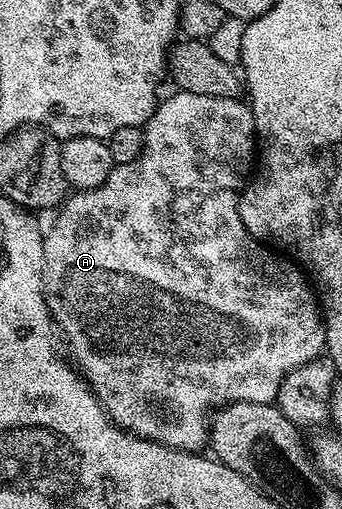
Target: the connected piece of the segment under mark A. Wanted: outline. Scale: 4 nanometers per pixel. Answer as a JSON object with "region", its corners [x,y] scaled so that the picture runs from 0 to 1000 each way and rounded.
{"region":[[[518,177],[518,179],[509,179],[509,183],[512,183],[512,185],[509,185],[509,189],[494,189],[494,191],[488,191],[488,193],[485,193],[485,196],[482,196],[482,191],[480,191],[480,194],[474,194],[474,196],[471,196],[471,198],[468,198],[468,202],[462,202],[462,206],[459,206],[459,214],[453,214],[453,218],[450,218],[450,220],[447,220],[447,222],[444,222],[444,224],[442,224],[442,226],[436,226],[436,238],[430,238],[430,242],[427,242],[427,244],[424,244],[424,246],[421,246],[421,248],[418,248],[418,257],[421,257],[421,261],[424,261],[424,277],[421,277],[421,279],[418,279],[418,295],[415,295],[415,297],[412,297],[412,301],[409,301],[409,303],[406,303],[406,310],[395,310],[395,318],[371,318],[371,320],[368,320],[368,322],[348,322],[348,324],[339,324],[339,326],[336,326],[336,328],[330,328],[330,332],[327,332],[327,334],[325,334],[325,342],[313,342],[313,358],[301,358],[301,360],[298,360],[298,361],[292,361],[292,363],[289,363],[289,365],[278,365],[278,367],[275,367],[275,369],[254,369],[254,371],[246,371],[246,373],[225,373],[225,375],[216,375],[216,377],[213,377],[213,379],[211,379],[211,383],[205,383],[205,385],[202,385],[202,387],[199,387],[199,391],[193,391],[193,393],[190,393],[190,395],[187,395],[187,399],[181,399],[181,401],[178,401],[178,403],[175,403],[175,409],[173,409],[173,415],[170,415],[170,417],[167,417],[167,418],[164,418],[164,422],[167,422],[167,420],[170,420],[170,424],[167,424],[167,426],[161,426],[161,428],[158,428],[158,432],[155,432],[155,450],[149,450],[149,452],[146,452],[146,456],[143,456],[143,450],[140,450],[140,454],[135,454],[135,456],[132,456],[132,458],[129,458],[129,464],[126,464],[126,470],[129,470],[129,473],[132,473],[132,527],[129,527],[129,530],[123,530],[123,532],[120,532],[120,542],[123,542],[123,546],[126,546],[126,572],[129,572],[129,578],[132,578],[132,587],[135,587],[135,589],[137,589],[137,593],[140,593],[140,601],[143,601],[143,617],[146,617],[146,621],[152,621],[152,625],[155,625],[155,633],[158,633],[158,639],[164,639],[164,642],[167,642],[167,644],[170,644],[170,646],[173,646],[173,652],[175,652],[175,658],[178,658],[178,652],[181,652],[181,656],[184,656],[184,658],[190,658],[190,668],[193,668],[193,672],[196,672],[196,674],[202,674],[202,692],[205,692],[205,694],[202,694],[202,692],[199,692],[199,697],[202,697],[202,699],[205,699],[205,701],[211,701],[211,705],[213,705],[213,707],[216,707],[216,709],[219,709],[219,715],[222,715],[222,721],[225,721],[225,723],[228,723],[228,725],[231,725],[231,729],[234,729],[234,733],[237,733],[237,737],[240,737],[240,739],[246,739],[246,741],[249,741],[249,745],[251,745],[251,749],[254,749],[254,752],[257,752],[257,756],[260,756],[260,760],[263,760],[263,762],[269,762],[269,766],[272,766],[272,770],[275,770],[275,772],[278,772],[278,776],[284,776],[284,788],[287,788],[287,790],[292,790],[292,794],[295,794],[295,798],[298,798],[298,802],[304,802],[304,804],[307,804],[307,811],[313,811],[313,813],[316,813],[316,815],[319,815],[319,821],[322,821],[322,825],[327,825],[327,827],[330,827],[330,831],[336,831],[336,833],[342,833],[342,835],[345,835],[345,837],[348,837],[348,839],[354,839],[354,841],[360,841],[360,843],[365,843],[365,847],[368,847],[368,849],[383,849],[383,851],[389,851],[389,855],[392,855],[392,857],[415,857],[415,861],[418,861],[418,862],[424,862],[424,864],[450,864],[450,866],[453,866],[453,868],[465,868],[465,870],[468,870],[468,872],[482,872],[482,874],[485,874],[485,876],[488,876],[488,878],[494,878],[494,880],[520,880],[520,882],[523,882],[523,884],[535,884],[535,886],[538,886],[538,888],[570,888],[570,890],[585,890],[585,888],[588,888],[588,886],[591,886],[591,882],[596,882],[596,880],[599,880],[599,878],[602,878],[602,872],[605,872],[605,827],[608,827],[608,825],[611,825],[611,823],[614,823],[614,817],[617,817],[617,811],[620,811],[620,809],[623,809],[623,807],[626,807],[626,806],[632,806],[632,804],[637,804],[637,802],[643,802],[643,800],[649,800],[649,798],[655,798],[655,796],[664,796],[664,794],[684,794],[684,790],[687,790],[687,788],[693,788],[693,786],[696,786],[696,788],[699,788],[699,790],[746,790],[746,792],[749,792],[749,794],[798,794],[798,792],[801,792],[801,788],[807,788],[807,782],[810,782],[810,768],[813,768],[813,766],[816,766],[816,758],[819,758],[819,756],[822,756],[822,752],[825,752],[825,750],[827,750],[827,743],[830,743],[830,741],[833,741],[833,739],[836,739],[836,735],[842,735],[842,733],[845,733],[845,731],[848,731],[848,729],[851,729],[851,727],[863,727],[863,725],[865,725],[865,723],[871,723],[871,721],[874,721],[874,719],[886,719],[886,717],[889,717],[889,715],[895,715],[895,713],[898,713],[898,711],[909,711],[909,709],[912,709],[912,707],[921,707],[921,705],[930,705],[930,701],[936,701],[936,699],[939,699],[939,697],[942,697],[942,694],[947,694],[947,692],[950,692],[950,690],[953,690],[953,680],[950,680],[950,639],[947,639],[947,635],[944,635],[944,621],[942,621],[942,615],[939,615],[939,613],[936,613],[936,611],[933,611],[933,589],[930,589],[930,583],[927,583],[927,582],[924,582],[924,580],[921,580],[921,574],[918,574],[918,568],[915,568],[915,566],[912,566],[912,564],[909,564],[909,558],[906,558],[906,552],[904,552],[904,550],[901,550],[901,548],[895,548],[895,550],[898,550],[898,552],[892,552],[892,550],[889,550],[889,546],[886,546],[886,544],[880,544],[880,534],[883,534],[883,528],[880,528],[880,527],[877,527],[877,525],[871,525],[871,521],[868,521],[868,519],[865,519],[865,517],[860,517],[860,513],[857,513],[857,511],[854,511],[854,509],[845,509],[845,511],[848,511],[848,513],[845,513],[845,511],[830,511],[830,507],[827,507],[827,505],[822,505],[822,503],[819,503],[819,499],[822,499],[822,501],[825,501],[825,497],[822,497],[822,495],[819,495],[819,493],[810,493],[810,491],[801,491],[801,489],[798,489],[798,487],[795,487],[795,485],[787,485],[787,487],[789,487],[789,489],[787,489],[787,487],[772,487],[772,483],[769,483],[769,481],[763,481],[763,479],[772,479],[772,477],[766,477],[766,473],[763,473],[763,472],[760,472],[760,470],[754,470],[754,466],[746,466],[746,464],[737,464],[737,460],[734,460],[734,458],[728,458],[728,456],[725,456],[725,454],[722,454],[722,450],[716,450],[716,446],[713,446],[713,444],[711,444],[711,428],[699,428],[699,413],[696,413],[696,411],[693,411],[693,397],[696,397],[696,391],[699,391],[699,379],[702,379],[702,377],[705,377],[705,375],[708,375],[708,369],[711,369],[711,360],[708,360],[708,361],[705,361],[705,344],[711,344],[711,342],[713,342],[713,338],[716,338],[716,336],[722,336],[722,334],[725,334],[725,330],[728,330],[728,336],[731,336],[731,330],[734,330],[734,324],[737,324],[737,322],[740,322],[740,320],[743,320],[743,314],[746,314],[746,253],[743,253],[743,248],[740,248],[740,216],[737,216],[737,212],[731,212],[731,210],[728,210],[728,206],[725,206],[725,202],[719,202],[719,198],[716,198],[716,196],[713,196],[713,194],[705,194],[705,193],[696,193],[696,194],[690,194],[690,196],[678,196],[678,194],[675,194],[675,193],[629,193],[629,191],[626,191],[626,189],[608,189],[608,187],[605,187],[605,185],[558,185],[558,183],[556,183],[556,181],[532,181],[532,179],[526,179],[526,177]]]}

